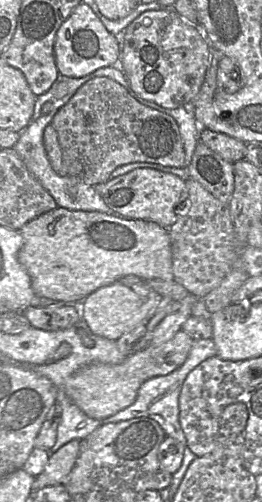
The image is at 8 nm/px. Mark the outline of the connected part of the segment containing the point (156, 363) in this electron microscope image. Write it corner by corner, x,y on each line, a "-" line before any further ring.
180,330
159,346
148,346
128,356
120,364
93,363
72,374
64,384
64,392
88,417
101,420
130,406
146,380
165,376
179,368
187,359
194,339

